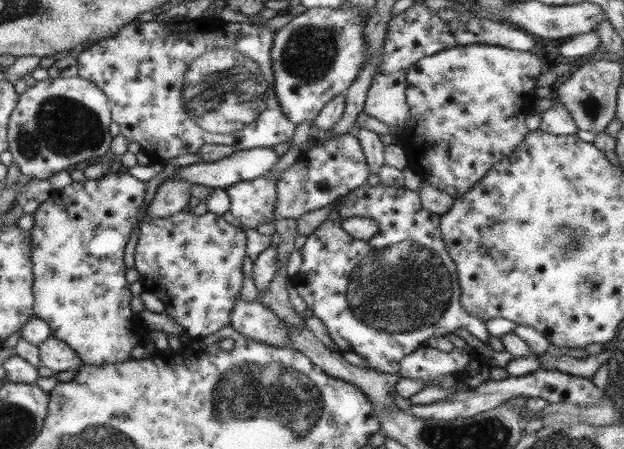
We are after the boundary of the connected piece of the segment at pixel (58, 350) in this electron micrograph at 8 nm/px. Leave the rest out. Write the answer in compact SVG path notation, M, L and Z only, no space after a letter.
M51 336L37 347L41 366L46 366L54 374L64 370L77 370L82 365L77 354L57 338Z

